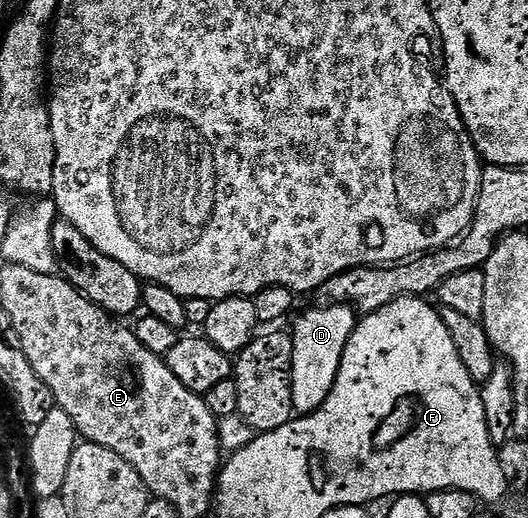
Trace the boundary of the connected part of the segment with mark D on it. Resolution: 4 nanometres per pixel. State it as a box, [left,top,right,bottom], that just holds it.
[291,304,357,414]

